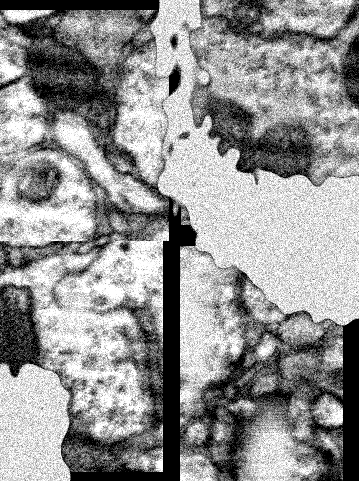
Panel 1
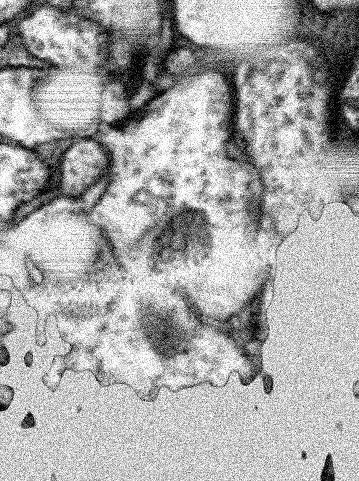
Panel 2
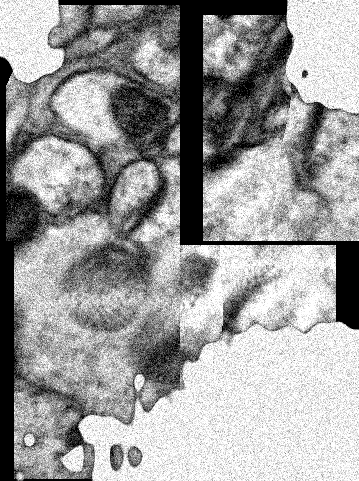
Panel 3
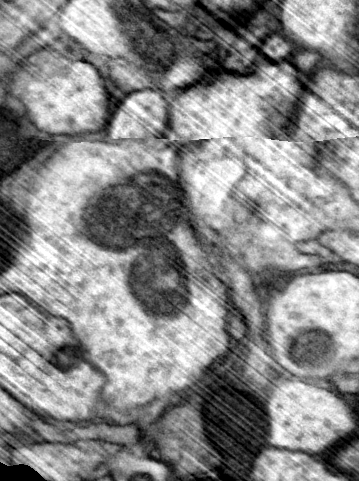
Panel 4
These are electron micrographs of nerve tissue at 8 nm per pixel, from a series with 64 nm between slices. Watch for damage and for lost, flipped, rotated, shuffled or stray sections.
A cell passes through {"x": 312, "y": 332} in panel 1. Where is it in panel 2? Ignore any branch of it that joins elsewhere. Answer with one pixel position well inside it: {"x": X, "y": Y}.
{"x": 51, "y": 154}

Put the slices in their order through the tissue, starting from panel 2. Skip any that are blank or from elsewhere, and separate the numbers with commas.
2, 3, 4, 1

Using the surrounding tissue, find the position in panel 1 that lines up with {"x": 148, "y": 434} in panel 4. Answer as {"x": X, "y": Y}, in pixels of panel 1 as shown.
{"x": 128, "y": 18}

